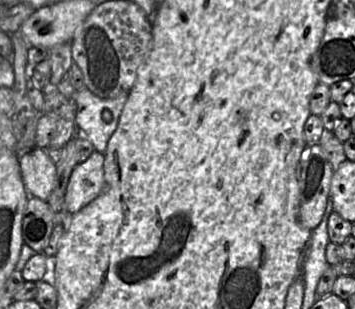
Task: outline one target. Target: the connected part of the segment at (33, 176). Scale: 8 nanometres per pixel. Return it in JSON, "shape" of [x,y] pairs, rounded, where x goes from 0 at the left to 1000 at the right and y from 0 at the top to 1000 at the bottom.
{"shape":[[[99,476],[76,495],[56,495],[54,524],[82,634],[132,650],[158,579],[158,534],[141,515],[132,482]]]}

